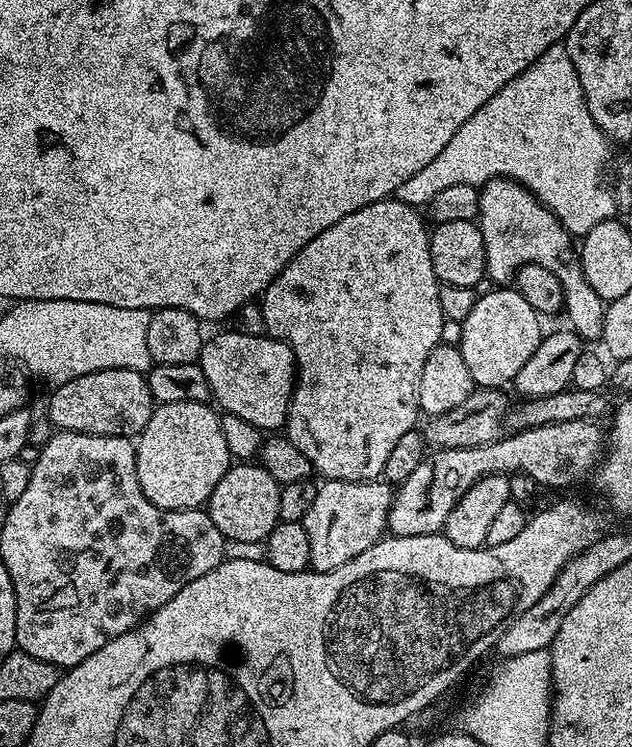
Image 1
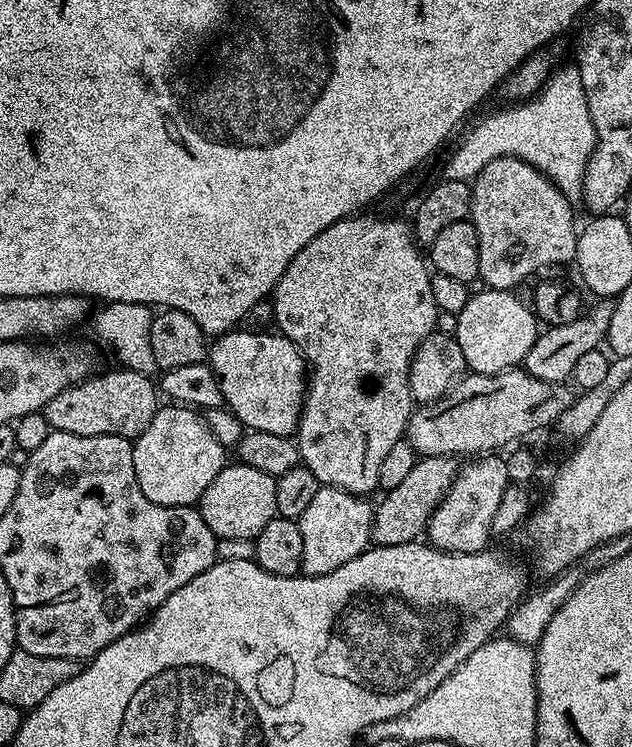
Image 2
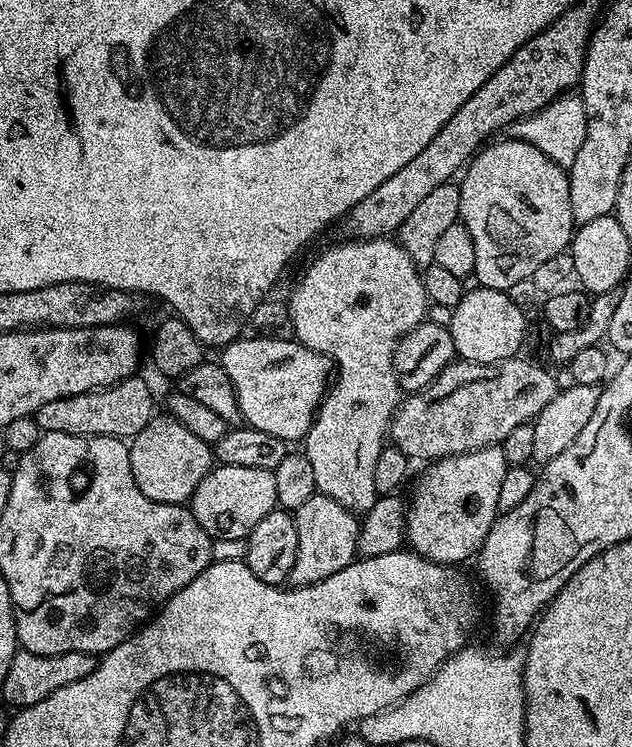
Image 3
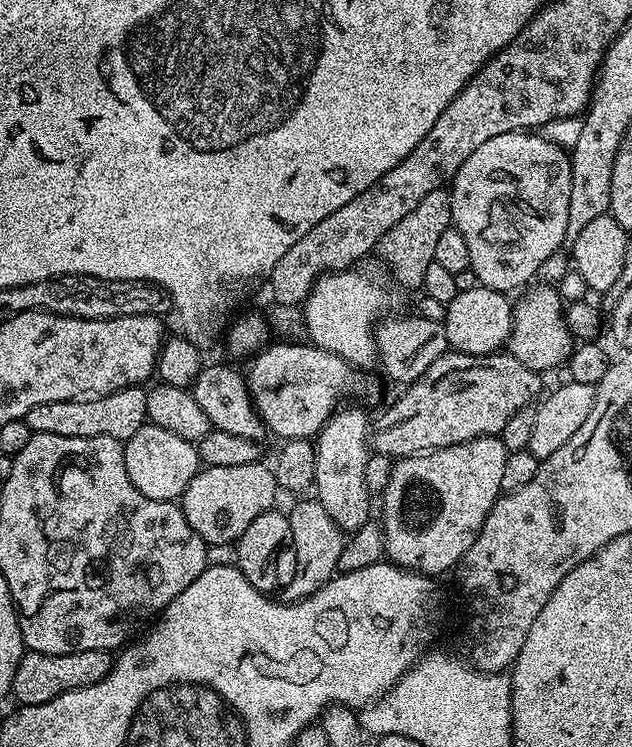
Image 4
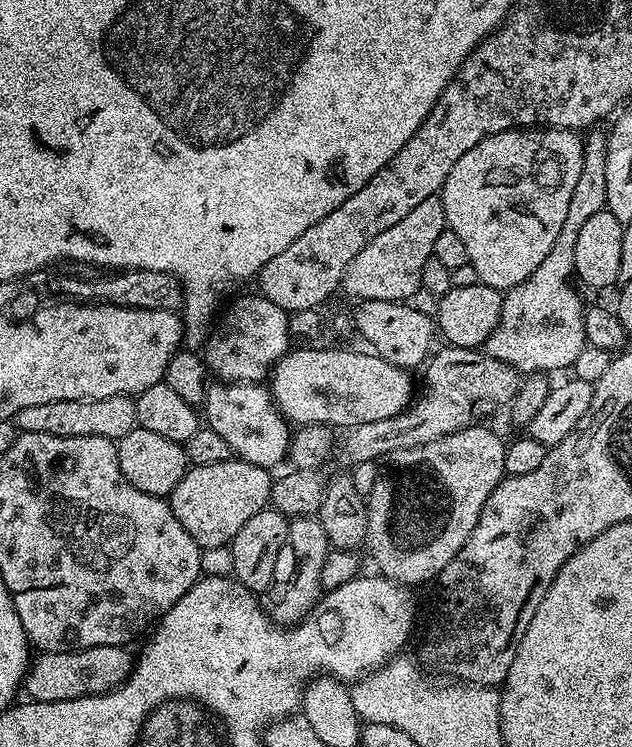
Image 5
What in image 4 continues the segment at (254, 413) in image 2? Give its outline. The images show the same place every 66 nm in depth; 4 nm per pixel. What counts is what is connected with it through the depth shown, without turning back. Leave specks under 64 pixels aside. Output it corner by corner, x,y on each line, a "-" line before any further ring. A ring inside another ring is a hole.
311,342
302,344
269,343
251,357
246,371
252,407
260,415
265,429
281,441
307,440
315,437
332,413
352,391
372,392
376,384
364,381
365,373
341,360
338,354
317,348

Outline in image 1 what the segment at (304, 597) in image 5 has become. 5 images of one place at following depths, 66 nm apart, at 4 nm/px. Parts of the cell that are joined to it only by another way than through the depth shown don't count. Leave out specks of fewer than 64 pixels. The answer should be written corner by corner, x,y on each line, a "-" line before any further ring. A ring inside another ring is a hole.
383,479
346,482
324,480
314,494
310,510
303,518
306,538
310,540
310,568
313,572
338,570
362,550
370,550
385,535
394,495
393,485

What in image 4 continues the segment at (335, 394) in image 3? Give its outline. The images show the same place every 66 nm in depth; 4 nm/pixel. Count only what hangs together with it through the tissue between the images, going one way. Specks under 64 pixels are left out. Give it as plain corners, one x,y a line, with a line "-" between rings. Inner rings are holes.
351,266
320,277
304,301
302,311
311,343
338,354
341,360
347,360
357,370
368,370
378,360
374,329
387,313
384,311
388,308
388,288
384,285
385,273
379,267
362,267
-
341,406
332,413
332,416
315,437
316,446
316,483
314,485
315,499
334,518
334,522
346,534
357,532
359,528
364,528
366,522
373,519
374,500
366,490
366,462
370,455
370,416
360,408
347,408

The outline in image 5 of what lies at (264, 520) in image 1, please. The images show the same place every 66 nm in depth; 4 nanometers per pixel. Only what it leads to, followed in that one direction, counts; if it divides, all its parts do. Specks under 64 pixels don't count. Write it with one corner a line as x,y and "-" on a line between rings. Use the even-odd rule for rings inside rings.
239,458
214,462
214,466
189,467
178,486
174,486
170,497
174,518
182,522
182,530
194,538
201,550
231,545
238,530
242,530
242,526
246,526
254,514
269,507
272,481
269,469

